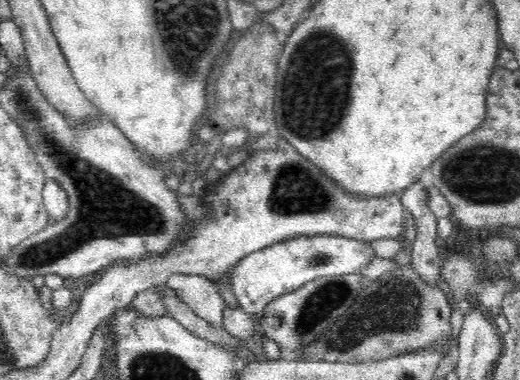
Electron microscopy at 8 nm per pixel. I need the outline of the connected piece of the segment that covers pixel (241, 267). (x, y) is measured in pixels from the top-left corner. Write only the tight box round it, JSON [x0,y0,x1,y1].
[222,235,376,315]

